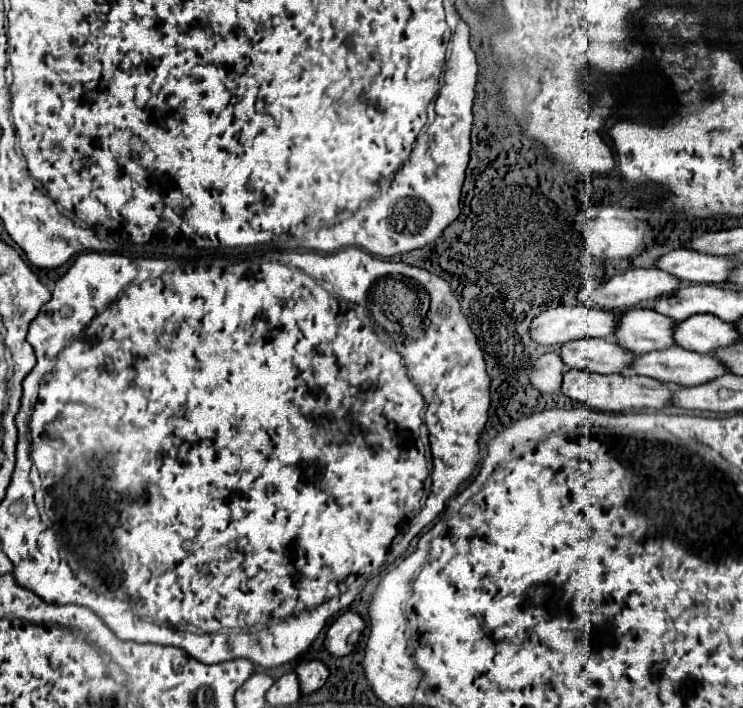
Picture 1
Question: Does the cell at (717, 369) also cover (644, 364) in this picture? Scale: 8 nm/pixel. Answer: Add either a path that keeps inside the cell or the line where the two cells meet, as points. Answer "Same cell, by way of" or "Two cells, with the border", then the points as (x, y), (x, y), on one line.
Same cell, by way of (658, 369)

